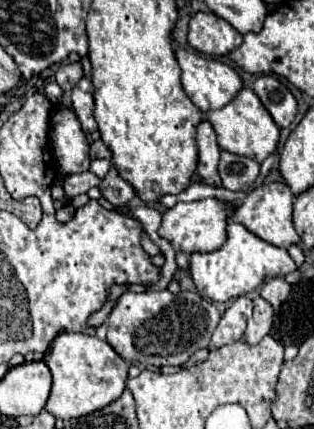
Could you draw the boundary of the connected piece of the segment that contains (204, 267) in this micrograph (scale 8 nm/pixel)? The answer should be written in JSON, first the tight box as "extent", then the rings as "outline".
{"extent":[190,220,296,302],"outline":[[[228,220],[226,242],[218,250],[206,252],[206,254],[196,252],[190,258],[190,276],[200,296],[214,302],[228,302],[230,298],[238,298],[262,286],[266,276],[268,278],[286,276],[294,270],[296,270],[296,264],[292,262],[292,258],[284,248],[278,248],[260,240],[258,236],[248,232],[242,224],[236,224],[232,220]]]}

